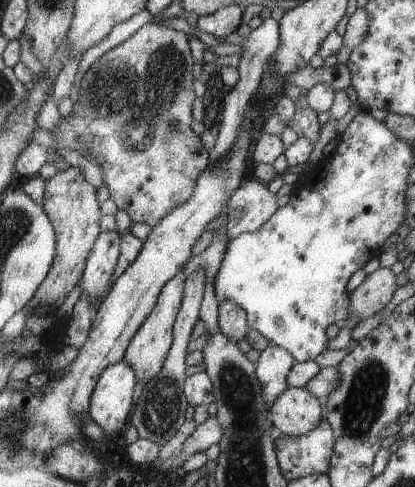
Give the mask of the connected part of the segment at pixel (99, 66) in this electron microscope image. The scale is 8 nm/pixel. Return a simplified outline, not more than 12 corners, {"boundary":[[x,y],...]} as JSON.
{"boundary":[[145,24],[86,68],[29,144],[86,146],[109,199],[156,226],[208,150],[186,33]]}

